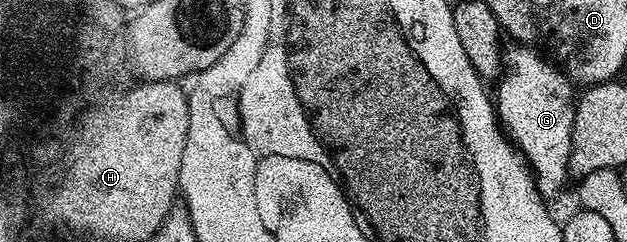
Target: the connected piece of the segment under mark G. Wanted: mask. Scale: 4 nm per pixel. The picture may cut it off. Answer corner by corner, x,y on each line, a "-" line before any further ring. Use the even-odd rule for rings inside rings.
515,44
512,47
512,50
508,54
506,51
505,54
506,61
507,58
511,61
511,67
507,71
506,69
502,71
503,79
501,79
502,74
498,79
499,87
493,90
493,106
497,111
500,127
513,143
514,149
525,159
533,175
534,189
547,199
561,193
563,185
567,182
567,170
569,171
571,166
571,134
575,124
577,90
562,69
548,61
538,49
530,48
525,44

